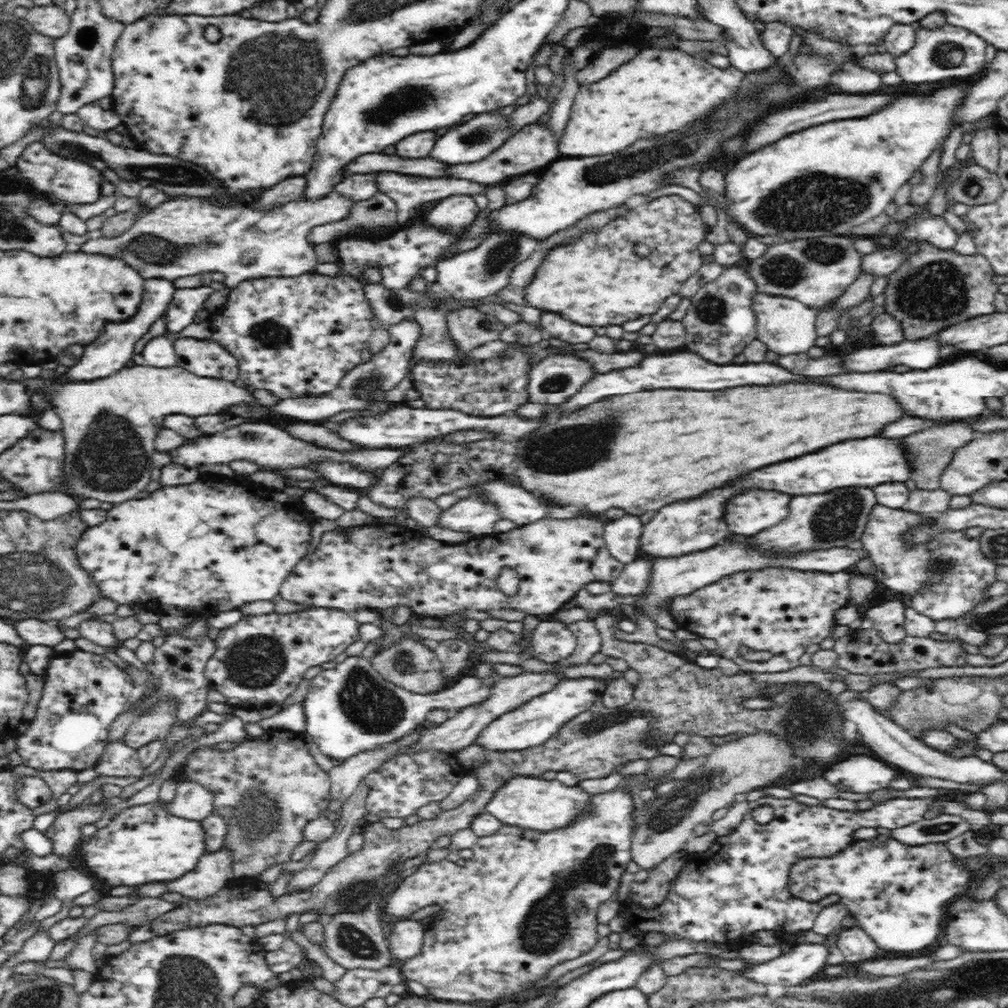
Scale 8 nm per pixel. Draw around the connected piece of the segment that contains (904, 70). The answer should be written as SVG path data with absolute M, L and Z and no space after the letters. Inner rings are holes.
M919 20L912 23L915 27L916 40L908 52L893 56L895 72L906 84L924 84L924 82L944 82L949 79L963 79L976 75L984 69L987 43L978 34L946 24L944 27L926 28Z

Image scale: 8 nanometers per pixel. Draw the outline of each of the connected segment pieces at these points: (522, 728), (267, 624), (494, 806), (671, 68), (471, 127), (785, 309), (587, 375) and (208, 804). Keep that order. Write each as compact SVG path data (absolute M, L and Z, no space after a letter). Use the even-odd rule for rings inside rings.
M615 670L612 678L578 678L562 680L550 692L538 695L518 705L516 708L497 716L479 733L476 746L488 752L514 752L532 748L548 740L562 724L573 719L577 714L588 710L595 696L602 695L607 684L623 676L622 671Z
M314 606L288 614L273 611L259 616L244 615L240 622L214 633L216 651L206 662L205 673L210 685L225 696L225 703L229 705L251 708L280 704L296 690L308 669L336 659L350 644L360 640L360 625L356 621L355 611L346 612Z
M516 776L504 784L497 796L488 804L486 812L496 816L500 822L510 827L529 831L552 832L568 828L580 819L595 812L595 795L584 791L576 784L565 786L557 779L545 780L539 777Z
M642 48L635 58L606 78L579 85L570 117L560 134L560 152L566 156L602 156L600 152L618 152L638 138L676 130L700 118L722 98L732 96L742 74L734 68L722 72L678 49Z
M500 112L478 114L478 116L458 124L456 128L452 128L441 137L436 138L428 158L434 162L442 162L446 166L476 164L476 162L488 158L490 154L494 154L498 148L502 148L519 131L516 127L512 127L510 118L511 116L504 116Z
M758 293L754 299L753 309L757 323L757 339L763 342L768 350L782 356L789 354L808 352L818 342L818 330L816 330L817 309L810 308L796 299L782 296L772 296L766 293Z
M571 354L546 356L531 367L528 373L527 402L557 405L594 376L591 366Z
M192 779L180 781L174 795L174 800L168 804L168 811L175 813L176 816L183 816L190 820L202 820L215 808L214 792Z

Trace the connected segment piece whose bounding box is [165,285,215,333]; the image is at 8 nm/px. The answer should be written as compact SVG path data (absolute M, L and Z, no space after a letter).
M200 285L196 288L177 289L174 300L166 310L167 332L178 333L186 326L194 323L198 310L204 308L203 304L215 290L209 286Z

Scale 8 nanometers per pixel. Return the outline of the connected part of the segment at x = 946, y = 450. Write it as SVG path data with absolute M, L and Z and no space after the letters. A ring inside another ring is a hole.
M950 424L950 426L938 426L934 430L930 428L930 430L904 438L908 442L908 452L910 452L911 462L914 464L912 479L917 488L924 491L940 489L942 470L946 468L956 450L973 440L972 436L973 432L967 424Z

